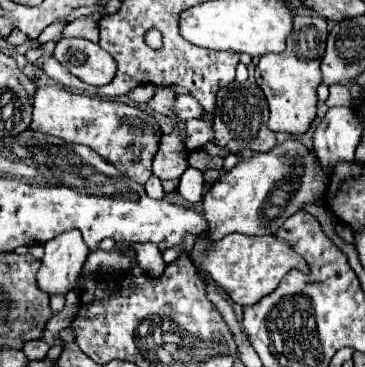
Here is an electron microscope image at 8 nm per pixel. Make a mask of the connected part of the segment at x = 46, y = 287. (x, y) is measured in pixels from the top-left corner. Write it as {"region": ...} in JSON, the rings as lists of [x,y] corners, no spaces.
{"region":[[[62,232],[44,244],[42,266],[36,274],[38,288],[46,294],[68,294],[78,288],[82,266],[90,254],[80,232]]]}

